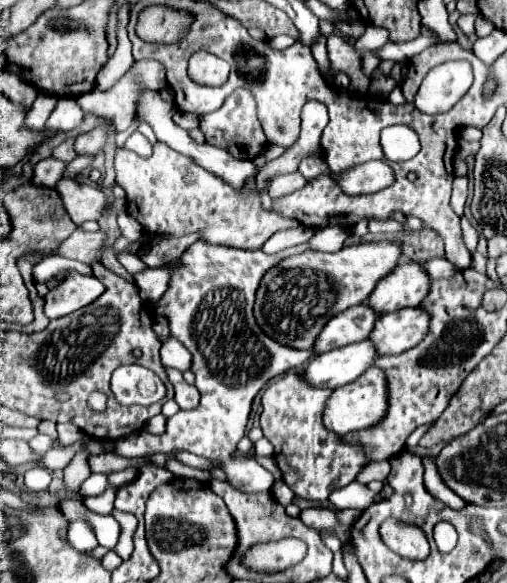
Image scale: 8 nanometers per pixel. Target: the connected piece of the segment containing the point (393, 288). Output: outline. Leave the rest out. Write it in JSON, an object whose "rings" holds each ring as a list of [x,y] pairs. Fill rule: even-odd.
{"rings":[[[419,261],[397,265],[369,297],[367,305],[379,313],[391,313],[403,307],[417,307],[429,293],[429,273]]]}

